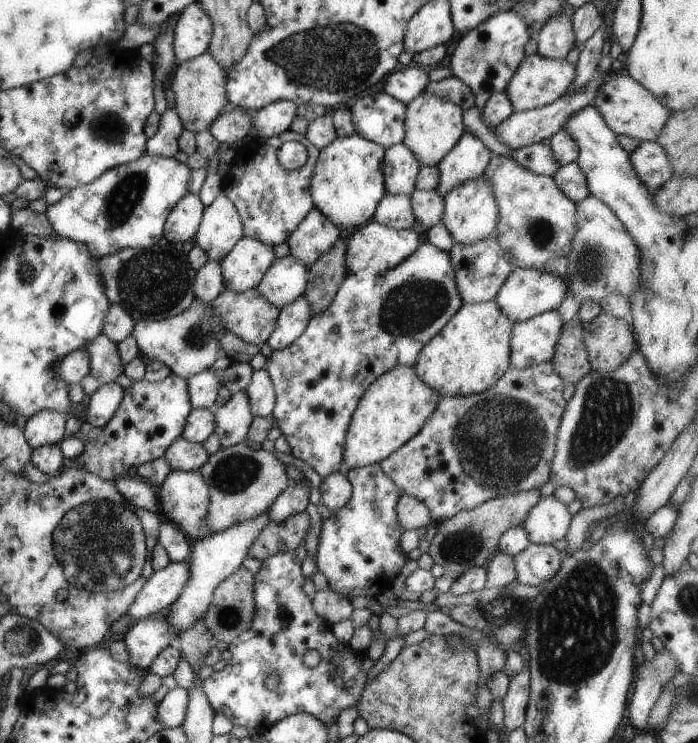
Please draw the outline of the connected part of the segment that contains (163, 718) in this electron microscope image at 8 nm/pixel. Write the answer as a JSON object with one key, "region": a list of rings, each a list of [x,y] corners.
{"region":[[[172,688],[156,708],[156,720],[164,727],[182,726],[186,720],[190,696],[185,688]]]}

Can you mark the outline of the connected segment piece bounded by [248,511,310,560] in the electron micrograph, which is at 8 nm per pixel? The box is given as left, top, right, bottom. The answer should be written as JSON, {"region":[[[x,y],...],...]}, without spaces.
{"region":[[[306,511],[294,514],[282,522],[270,521],[248,548],[248,556],[266,560],[268,556],[294,552],[307,538],[310,516]]]}

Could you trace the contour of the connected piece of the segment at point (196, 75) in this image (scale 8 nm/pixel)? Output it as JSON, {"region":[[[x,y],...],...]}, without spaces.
{"region":[[[208,51],[192,60],[179,63],[174,71],[171,83],[180,122],[192,134],[208,129],[219,117],[222,108],[228,104],[226,74]]]}

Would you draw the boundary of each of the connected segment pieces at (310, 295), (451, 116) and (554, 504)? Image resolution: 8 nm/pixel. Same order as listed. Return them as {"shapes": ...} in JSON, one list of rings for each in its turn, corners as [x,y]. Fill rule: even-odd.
{"shapes":[[[[337,238],[334,246],[322,254],[312,266],[308,267],[308,290],[304,298],[312,306],[312,316],[324,312],[333,302],[340,284],[346,276],[346,250],[348,245],[344,238]]],[[[422,92],[407,104],[405,112],[404,146],[408,146],[417,156],[418,164],[424,166],[437,166],[437,164],[456,146],[462,138],[465,128],[463,123],[464,111],[460,106],[448,98],[440,98],[428,92]]],[[[554,495],[542,497],[522,522],[531,544],[550,546],[566,536],[572,520],[568,505]]]]}

